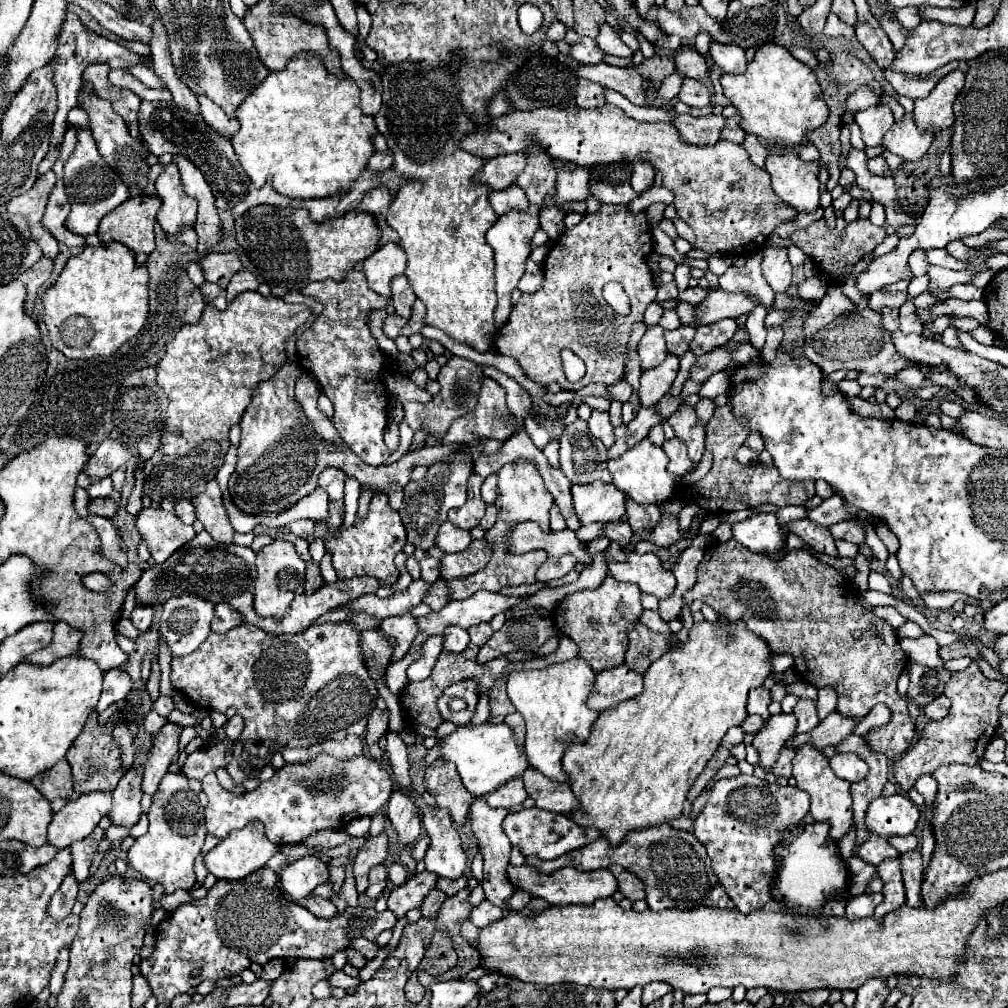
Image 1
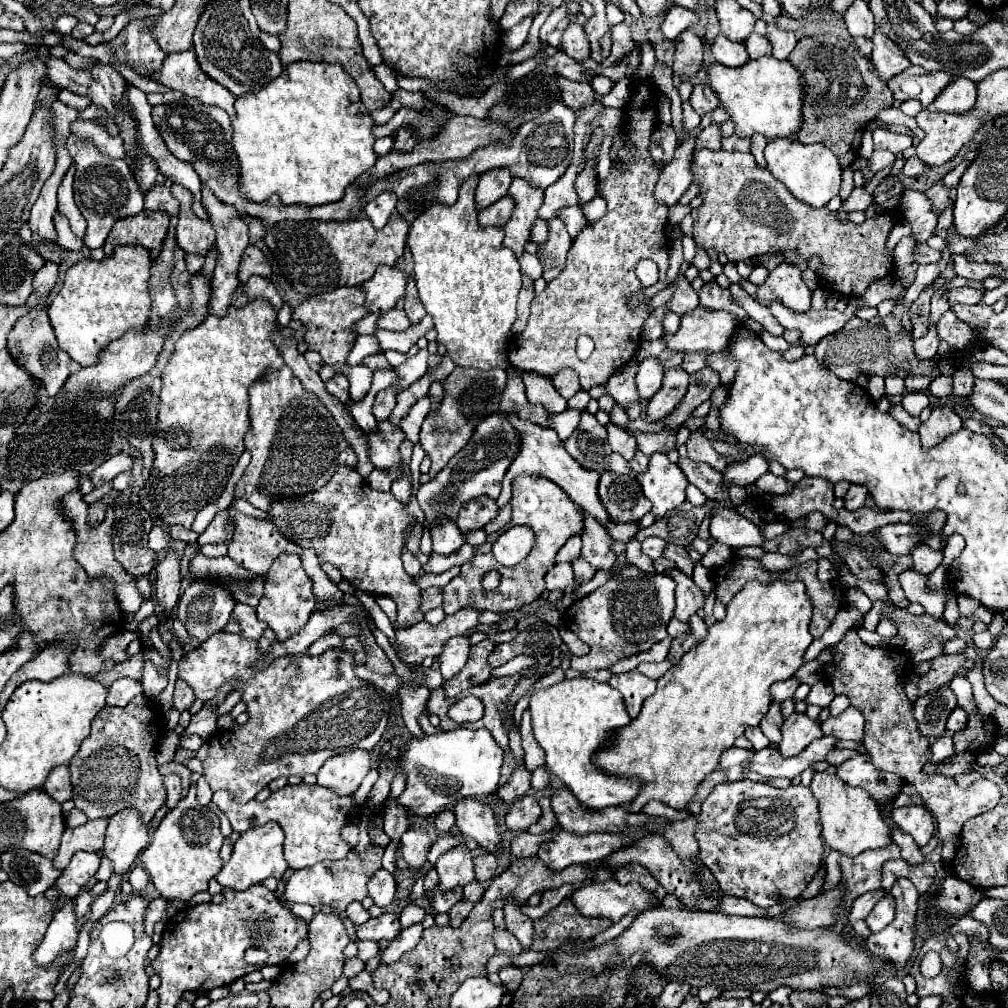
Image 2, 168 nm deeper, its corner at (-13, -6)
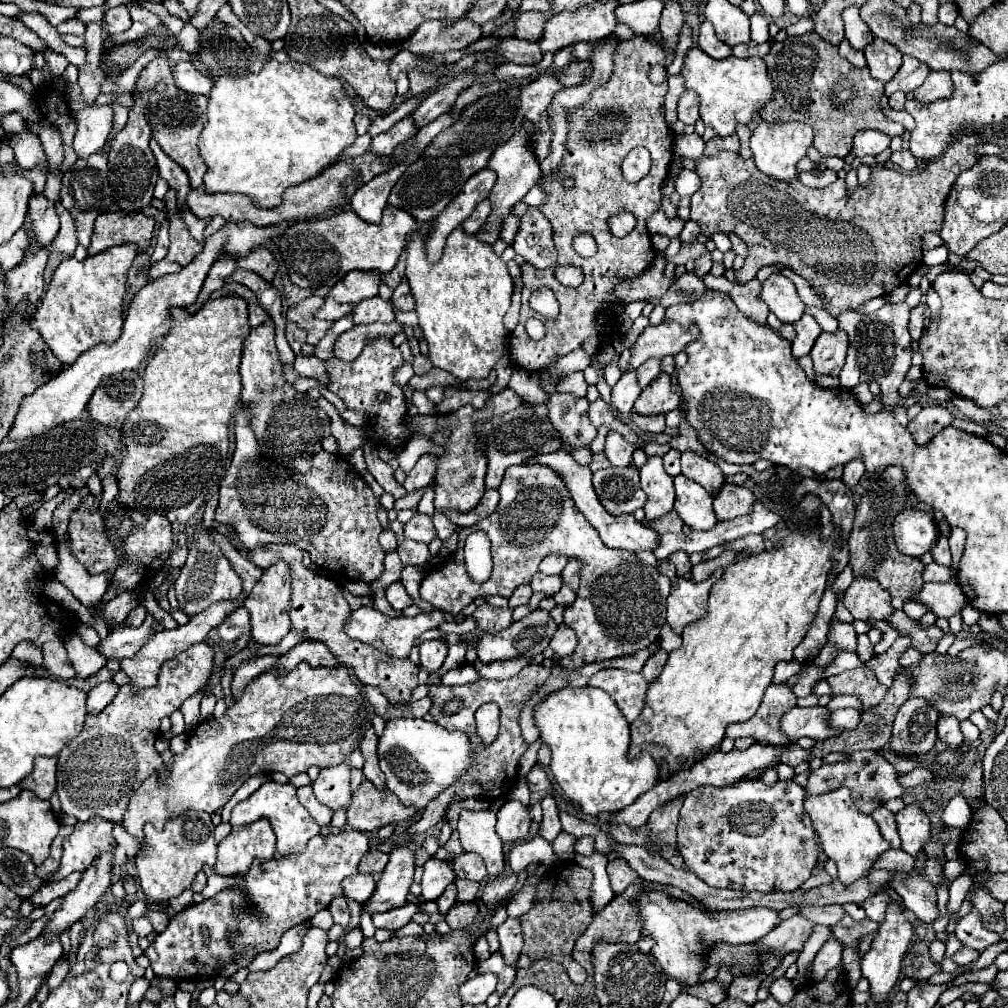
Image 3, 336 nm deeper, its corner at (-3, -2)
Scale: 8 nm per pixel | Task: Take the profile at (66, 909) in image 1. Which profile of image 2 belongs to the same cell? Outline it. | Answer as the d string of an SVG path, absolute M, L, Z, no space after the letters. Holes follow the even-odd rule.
M75 901L65 903L49 923L43 943L35 951L35 959L41 967L49 967L53 959L61 953L71 951L77 943L77 915L75 915Z

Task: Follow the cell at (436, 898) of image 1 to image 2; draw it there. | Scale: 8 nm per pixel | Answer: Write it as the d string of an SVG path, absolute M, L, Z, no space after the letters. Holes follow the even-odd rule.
M461 899L459 903L455 903L449 911L449 927L461 927L461 923L465 921L465 917L471 913L473 909L473 903L467 901L467 899Z

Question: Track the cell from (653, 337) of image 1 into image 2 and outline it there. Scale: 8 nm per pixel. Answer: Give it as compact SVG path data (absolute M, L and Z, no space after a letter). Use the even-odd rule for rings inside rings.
M647 357L641 361L635 381L637 381L637 391L643 401L649 401L657 393L663 381L663 373L665 373L665 367L657 357Z

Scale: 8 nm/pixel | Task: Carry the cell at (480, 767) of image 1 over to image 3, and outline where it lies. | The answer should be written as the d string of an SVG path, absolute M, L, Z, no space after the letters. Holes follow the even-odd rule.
M413 717L385 723L383 733L379 735L377 755L379 767L387 777L387 789L393 791L403 805L415 805L417 811L451 787L453 781L473 765L473 749L463 731L447 731L437 723Z

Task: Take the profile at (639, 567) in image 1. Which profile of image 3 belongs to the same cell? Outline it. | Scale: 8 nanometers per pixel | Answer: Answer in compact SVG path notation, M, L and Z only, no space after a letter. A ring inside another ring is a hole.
M723 567L718 568L707 581L701 583L695 583L691 579L679 579L679 583L671 589L671 595L667 597L667 623L677 635L681 635L687 623L703 617L709 589L717 578L721 577L721 573Z

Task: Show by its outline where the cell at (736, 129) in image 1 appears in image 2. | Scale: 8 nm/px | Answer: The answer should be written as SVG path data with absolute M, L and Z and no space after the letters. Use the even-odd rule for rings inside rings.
M731 135L727 139L723 139L723 149L725 151L749 151L751 147L751 139L741 139L737 135Z

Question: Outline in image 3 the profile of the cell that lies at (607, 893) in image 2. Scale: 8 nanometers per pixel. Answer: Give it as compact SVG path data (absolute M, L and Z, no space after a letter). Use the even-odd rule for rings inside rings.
M661 891L643 893L639 901L639 911L643 917L641 933L647 933L657 941L653 947L655 959L661 963L661 967L671 979L679 981L681 987L695 987L705 981L701 973L709 967L705 955L711 951L711 945L753 943L765 937L779 923L779 913L773 909L755 907L755 909L741 909L741 911L709 913L705 909L693 907L683 899L675 899Z

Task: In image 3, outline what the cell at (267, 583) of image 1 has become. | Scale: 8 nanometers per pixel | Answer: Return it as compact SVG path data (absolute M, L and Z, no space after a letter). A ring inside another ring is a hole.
M275 563L263 571L263 577L247 595L243 603L251 615L251 637L259 645L277 645L283 635L289 633L289 609L291 609L291 575L287 563Z

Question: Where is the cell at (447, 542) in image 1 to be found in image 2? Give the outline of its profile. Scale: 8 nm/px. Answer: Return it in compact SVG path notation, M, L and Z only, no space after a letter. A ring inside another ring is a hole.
M445 521L441 527L431 529L433 551L441 555L451 555L465 545L465 535L453 521Z

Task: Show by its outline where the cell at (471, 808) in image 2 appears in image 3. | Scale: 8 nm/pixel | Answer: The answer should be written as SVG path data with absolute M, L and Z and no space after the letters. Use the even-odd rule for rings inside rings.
M461 811L457 825L463 851L477 853L489 877L499 877L505 871L503 841L495 833L495 821L493 811Z

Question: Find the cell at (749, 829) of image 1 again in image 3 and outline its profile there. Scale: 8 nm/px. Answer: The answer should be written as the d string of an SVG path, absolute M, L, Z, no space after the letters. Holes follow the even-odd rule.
M759 779L689 793L677 825L679 853L687 869L717 889L761 893L799 889L819 859L817 833L805 823L803 799L803 787L793 781L765 785Z

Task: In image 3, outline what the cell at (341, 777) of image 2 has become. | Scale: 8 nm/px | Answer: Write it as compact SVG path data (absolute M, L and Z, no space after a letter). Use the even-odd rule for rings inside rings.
M337 765L321 769L319 777L313 781L313 793L319 803L327 805L331 811L347 809L351 803L351 789L349 789L349 767Z

